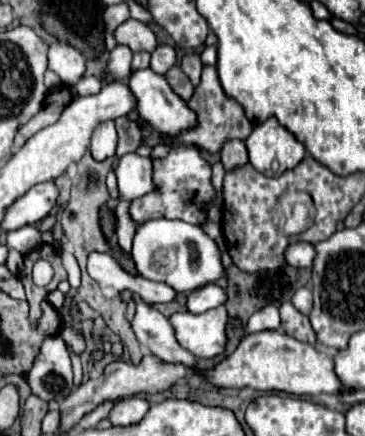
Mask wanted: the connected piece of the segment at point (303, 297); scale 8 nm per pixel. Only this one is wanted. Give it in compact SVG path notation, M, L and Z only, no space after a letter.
M299 288L293 296L293 306L301 312L301 314L309 314L311 308L313 308L313 296L311 296L311 290L309 288Z

